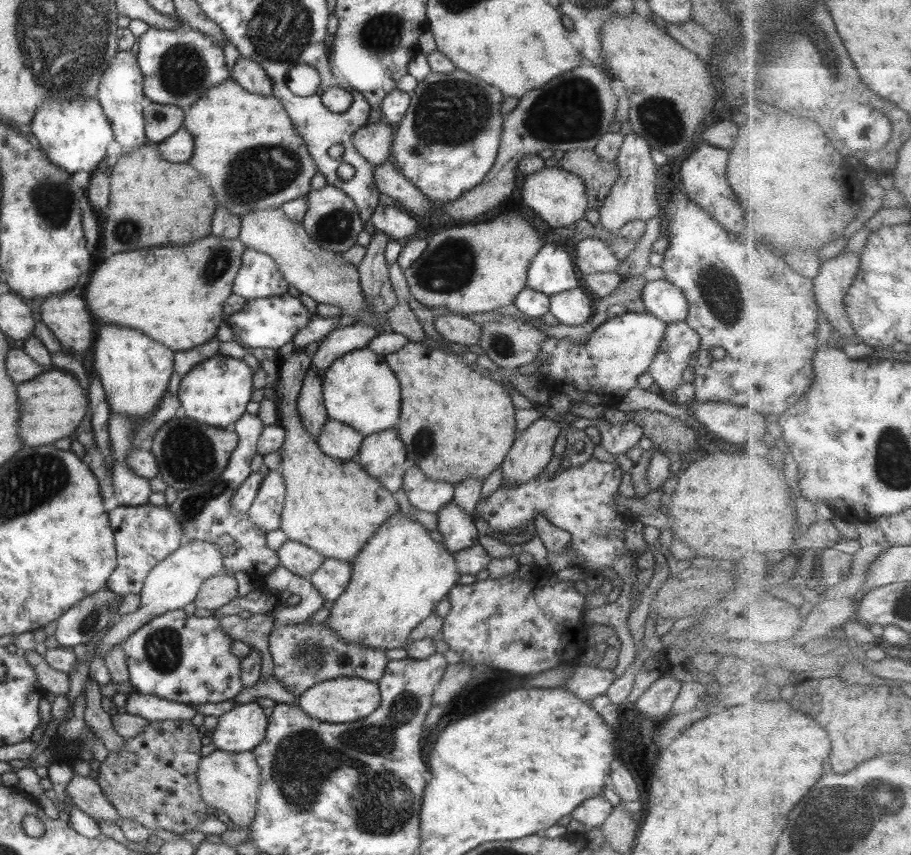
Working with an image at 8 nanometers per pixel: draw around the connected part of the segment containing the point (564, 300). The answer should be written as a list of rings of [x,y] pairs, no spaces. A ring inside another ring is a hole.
[[[582,287],[550,296],[549,311],[562,324],[582,326],[592,316],[594,300],[588,298]]]

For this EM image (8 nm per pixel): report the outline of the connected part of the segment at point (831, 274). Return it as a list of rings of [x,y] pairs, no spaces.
[[[843,252],[826,260],[820,274],[815,278],[819,305],[830,315],[830,321],[834,323],[836,330],[841,332],[842,338],[857,335],[857,330],[850,320],[846,297],[860,270],[862,254]]]

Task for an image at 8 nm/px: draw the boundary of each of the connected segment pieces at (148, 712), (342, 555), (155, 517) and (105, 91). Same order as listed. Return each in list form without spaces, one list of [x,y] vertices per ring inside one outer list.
[[[133,691],[128,694],[124,705],[127,714],[142,716],[146,720],[154,721],[192,721],[199,714],[196,707],[192,705],[172,702],[158,696],[142,694]]]
[[[303,348],[297,349],[280,359],[278,365],[279,379],[284,386],[283,402],[278,403],[278,420],[285,430],[281,446],[282,465],[278,470],[286,487],[280,529],[290,540],[314,548],[325,558],[352,563],[378,526],[398,514],[400,506],[392,493],[355,460],[336,460],[324,454],[317,441],[308,434],[302,418],[298,416],[296,403],[312,360]]]
[[[122,506],[108,512],[115,534],[117,565],[108,578],[106,587],[120,597],[130,593],[138,595],[152,567],[168,558],[185,541],[182,524],[169,506]]]
[[[118,49],[110,64],[107,64],[106,70],[102,72],[98,92],[96,92],[95,98],[110,122],[115,141],[122,145],[124,155],[131,154],[132,150],[140,148],[147,142],[143,117],[145,95],[142,81],[144,78],[138,66],[137,55],[132,50]]]

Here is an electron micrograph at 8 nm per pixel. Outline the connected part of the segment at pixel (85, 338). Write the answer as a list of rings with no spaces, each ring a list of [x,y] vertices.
[[[66,290],[62,294],[50,294],[44,298],[40,308],[40,320],[52,330],[64,348],[83,354],[92,348],[95,340],[96,324],[86,304],[83,294],[76,294],[74,290]]]

